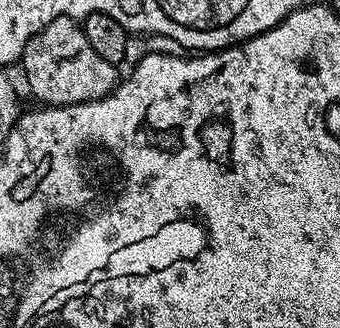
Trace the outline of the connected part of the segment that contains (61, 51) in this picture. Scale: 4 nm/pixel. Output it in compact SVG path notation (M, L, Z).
M75 18L52 19L24 47L20 58L26 85L39 97L39 102L51 105L70 105L77 101L95 101L113 90L119 80L119 70L108 59L100 59L88 43L85 28Z

